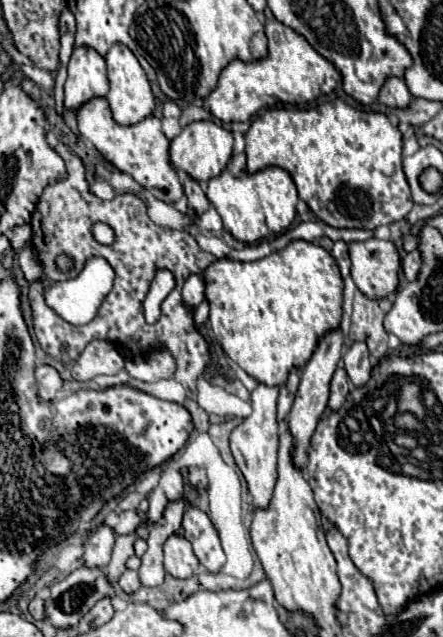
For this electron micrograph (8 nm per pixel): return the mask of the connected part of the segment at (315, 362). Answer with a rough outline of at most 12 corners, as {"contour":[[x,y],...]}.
{"contour":[[329,331],[301,371],[287,417],[291,461],[305,469],[317,421],[327,409],[329,381],[343,351]]}

